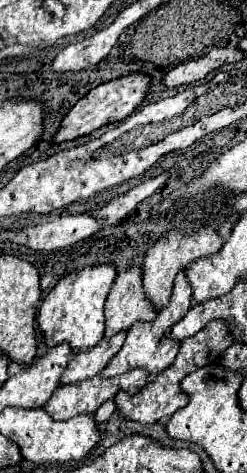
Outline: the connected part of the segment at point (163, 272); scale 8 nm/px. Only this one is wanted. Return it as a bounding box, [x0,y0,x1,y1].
[142,223,224,309]

